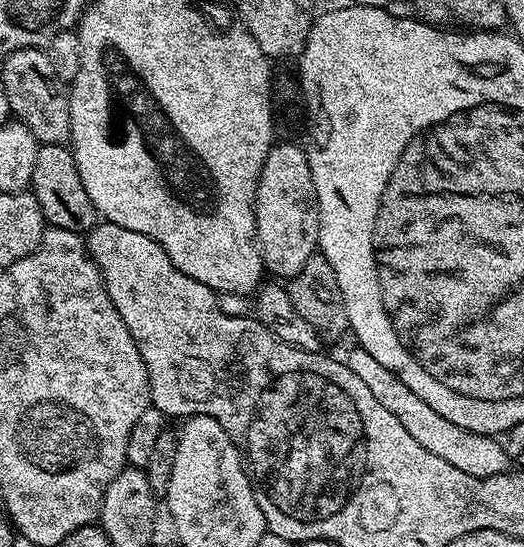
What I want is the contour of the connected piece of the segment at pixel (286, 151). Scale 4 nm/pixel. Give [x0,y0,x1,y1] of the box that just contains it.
[256,142,320,280]

